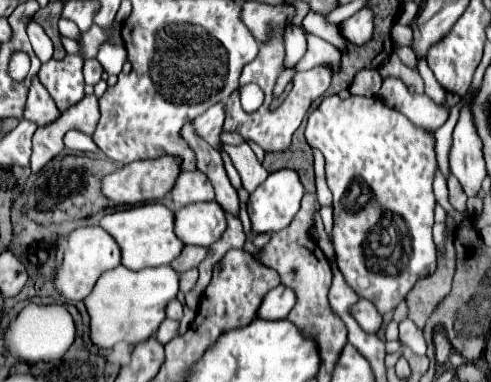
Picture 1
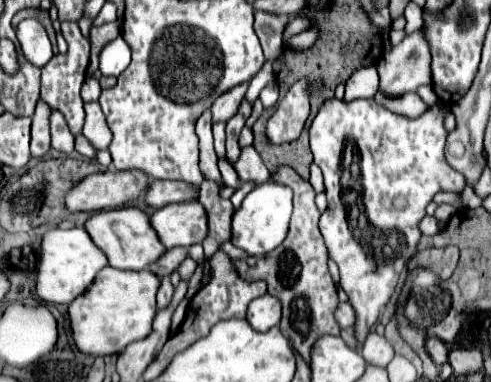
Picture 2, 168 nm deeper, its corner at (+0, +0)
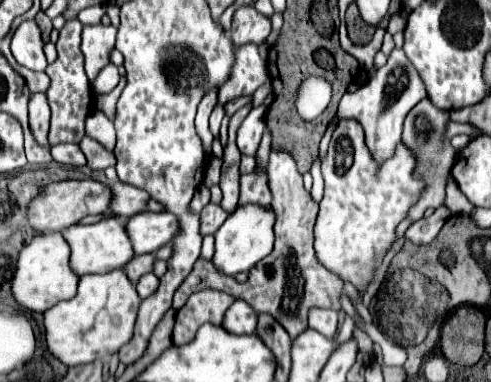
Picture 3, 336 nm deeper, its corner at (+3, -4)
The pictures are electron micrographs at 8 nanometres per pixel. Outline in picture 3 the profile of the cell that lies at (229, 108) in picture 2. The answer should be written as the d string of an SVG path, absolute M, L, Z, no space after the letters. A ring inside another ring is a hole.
M241 45L235 49L235 63L229 79L219 89L219 103L225 105L227 101L253 95L265 81L269 79L269 71L265 61L257 53L257 45Z

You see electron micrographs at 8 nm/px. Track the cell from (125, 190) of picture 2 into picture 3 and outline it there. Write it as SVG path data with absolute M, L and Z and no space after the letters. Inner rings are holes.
M93 179L57 181L57 183L51 183L49 187L45 187L45 191L41 191L41 195L37 195L37 199L33 199L33 203L29 203L27 225L39 233L63 231L63 229L79 223L87 215L105 213L109 209L109 201L111 201L111 191L109 191L109 187L101 185L99 181L93 181Z

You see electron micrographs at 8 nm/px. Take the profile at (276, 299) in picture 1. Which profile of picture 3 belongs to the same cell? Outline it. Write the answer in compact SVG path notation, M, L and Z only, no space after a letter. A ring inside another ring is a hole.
M235 301L229 307L229 311L225 313L225 319L223 319L221 327L225 327L229 333L235 333L235 335L255 333L257 313L245 301Z

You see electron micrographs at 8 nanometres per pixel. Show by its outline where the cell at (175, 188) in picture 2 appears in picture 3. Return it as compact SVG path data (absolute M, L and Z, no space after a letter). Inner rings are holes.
M121 181L111 185L111 205L109 205L109 213L117 219L127 219L139 211L145 209L145 203L149 201L149 193L141 191L133 185L125 185Z

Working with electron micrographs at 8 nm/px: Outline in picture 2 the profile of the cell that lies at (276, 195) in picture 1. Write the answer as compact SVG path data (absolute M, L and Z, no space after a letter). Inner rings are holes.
M276 181L256 185L242 201L242 207L234 213L232 243L244 249L248 255L260 257L276 249L284 241L288 233L290 215L292 215L292 189L290 187L284 187L282 183L276 183Z

